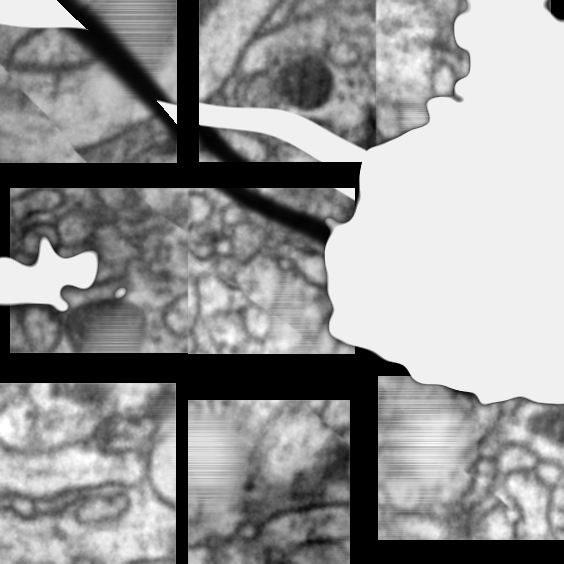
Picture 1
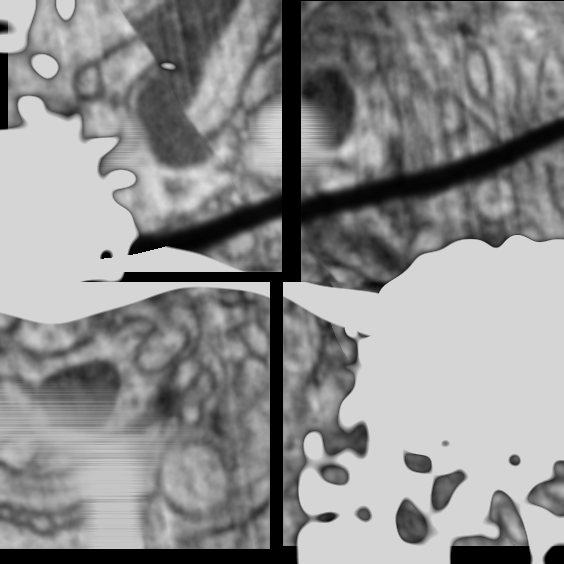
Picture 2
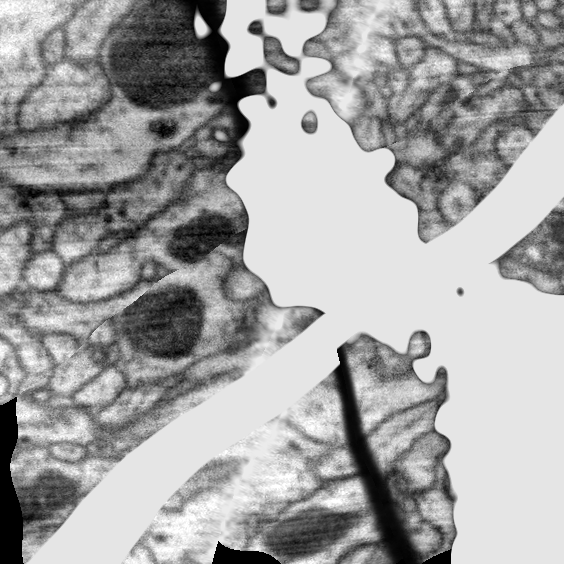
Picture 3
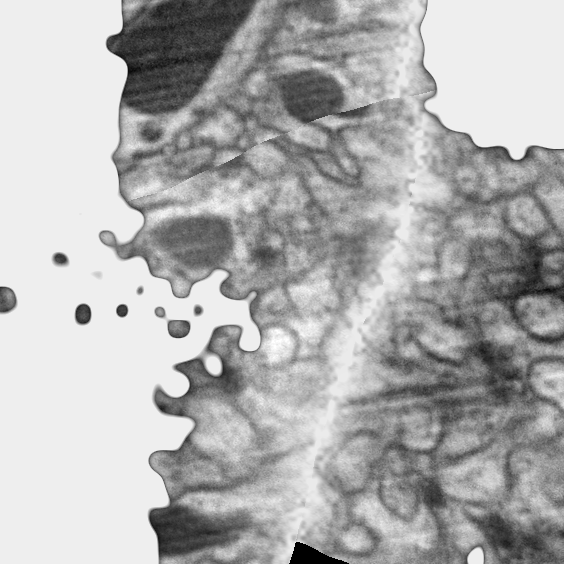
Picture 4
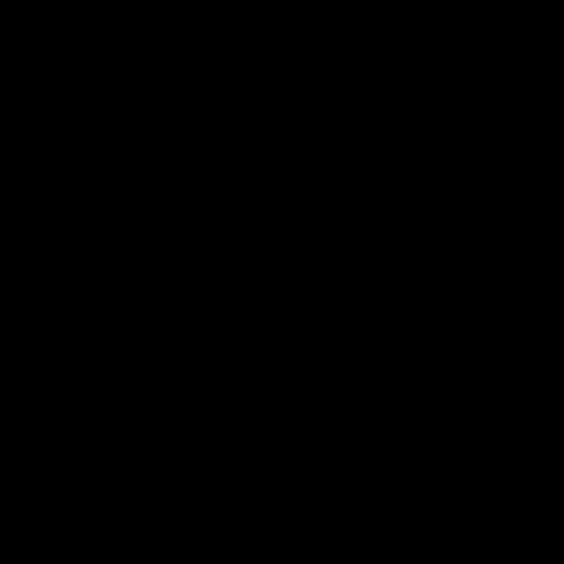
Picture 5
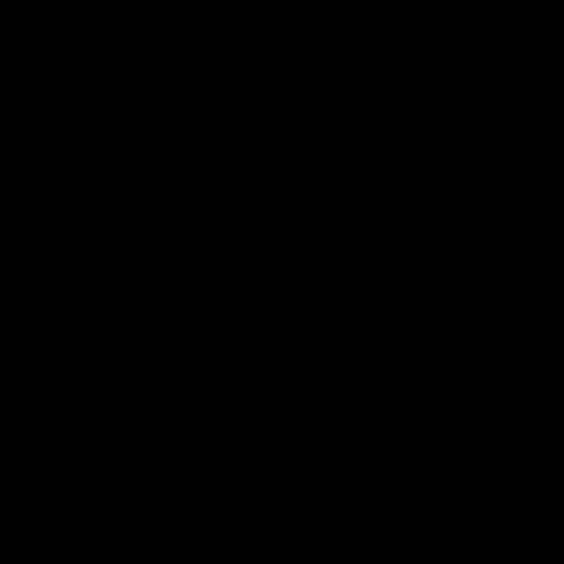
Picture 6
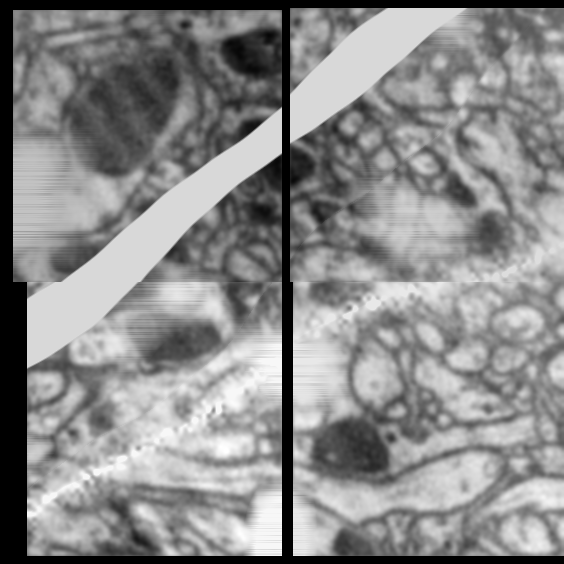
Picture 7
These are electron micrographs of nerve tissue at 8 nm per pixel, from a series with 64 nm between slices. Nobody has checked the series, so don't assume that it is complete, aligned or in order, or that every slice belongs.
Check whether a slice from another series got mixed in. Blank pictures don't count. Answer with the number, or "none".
none

